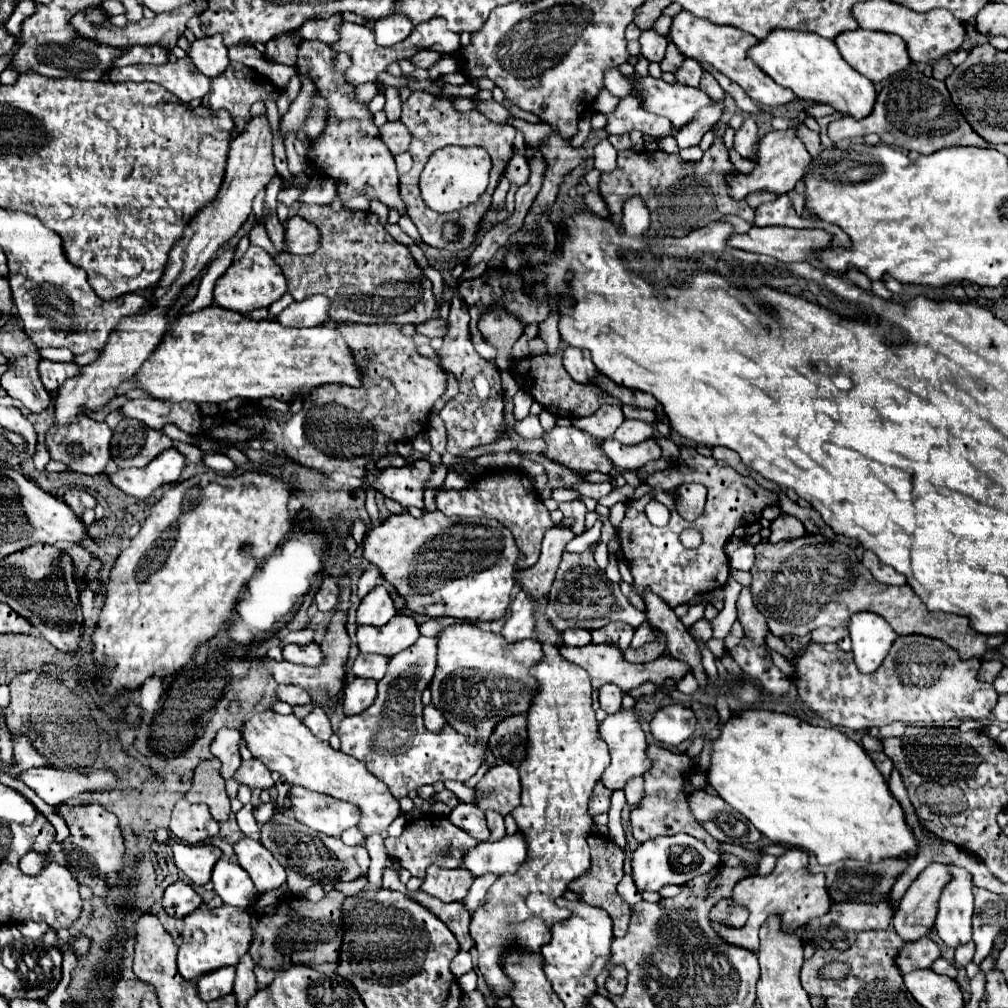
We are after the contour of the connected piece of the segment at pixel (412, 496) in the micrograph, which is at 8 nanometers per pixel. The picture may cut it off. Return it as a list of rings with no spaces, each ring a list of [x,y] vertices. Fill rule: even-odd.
[[[418,461],[416,465],[406,465],[402,469],[384,469],[378,475],[366,473],[362,477],[366,487],[372,487],[374,491],[382,493],[384,497],[400,503],[402,507],[418,507],[424,509],[422,501],[422,483],[428,481],[432,473],[430,463]]]

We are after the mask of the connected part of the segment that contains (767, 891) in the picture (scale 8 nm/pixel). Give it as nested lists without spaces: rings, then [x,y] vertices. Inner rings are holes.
[[[788,849],[784,855],[780,855],[776,859],[776,867],[768,875],[746,877],[734,887],[734,899],[732,901],[738,903],[738,905],[748,907],[748,911],[750,911],[748,923],[742,929],[724,927],[722,923],[718,923],[720,919],[724,919],[730,913],[730,907],[732,907],[732,901],[720,901],[716,905],[716,909],[712,909],[712,919],[714,919],[716,931],[720,933],[720,937],[724,937],[724,941],[746,947],[750,951],[756,951],[758,949],[758,929],[770,915],[780,915],[782,917],[784,931],[796,931],[796,929],[804,927],[810,919],[822,917],[822,915],[828,913],[828,909],[832,907],[834,901],[828,895],[828,889],[826,889],[824,881],[826,881],[824,873],[820,873],[820,875],[808,873],[808,855],[806,855],[806,851]]]

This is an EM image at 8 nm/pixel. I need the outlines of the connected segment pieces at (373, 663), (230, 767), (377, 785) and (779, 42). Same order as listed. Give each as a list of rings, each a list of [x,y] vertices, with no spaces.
[[[360,653],[352,665],[352,675],[362,677],[362,679],[374,679],[380,681],[386,673],[388,659],[386,657],[376,657],[376,655],[366,655]]]
[[[220,729],[216,735],[216,741],[212,741],[212,755],[220,759],[220,775],[224,779],[230,779],[232,773],[240,767],[242,757],[238,751],[238,741],[240,741],[240,731],[238,729]]]
[[[274,711],[256,713],[244,723],[242,733],[248,741],[250,753],[270,771],[278,771],[290,785],[300,785],[356,805],[360,809],[358,829],[364,837],[370,837],[372,833],[384,833],[400,815],[400,803],[392,797],[384,781],[374,777],[362,761],[342,751],[334,751],[326,741],[314,737],[310,729],[304,729],[302,721],[294,715],[278,715]]]
[[[782,29],[772,31],[766,41],[760,41],[760,45],[750,49],[750,57],[778,85],[792,89],[800,99],[826,103],[836,111],[852,115],[854,119],[868,117],[876,103],[878,93],[874,89],[874,83],[870,79],[864,79],[842,59],[834,41],[828,41],[816,33]]]

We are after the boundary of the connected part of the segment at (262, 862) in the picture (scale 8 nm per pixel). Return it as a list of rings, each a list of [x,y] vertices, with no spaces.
[[[244,837],[234,845],[234,853],[260,893],[278,889],[286,881],[284,867],[274,859],[268,849],[264,849],[260,841]]]

